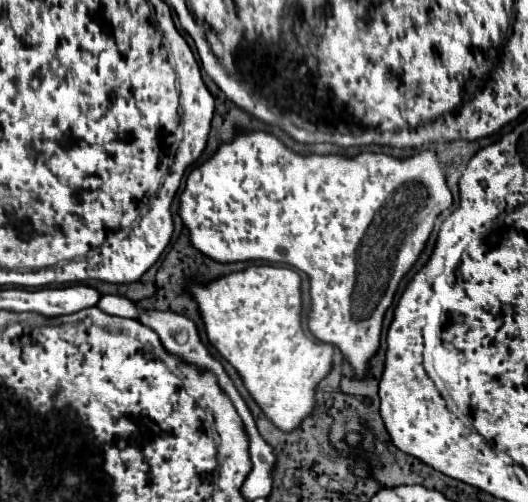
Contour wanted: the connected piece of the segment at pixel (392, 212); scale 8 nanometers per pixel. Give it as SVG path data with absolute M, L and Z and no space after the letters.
M249 132L219 146L207 162L189 174L179 214L191 232L191 244L217 262L285 262L309 274L309 330L321 342L337 346L351 362L357 378L363 378L369 358L379 348L383 314L393 302L399 280L421 254L433 230L435 216L449 208L451 202L445 172L431 150L405 160L369 152L355 158L301 156L269 132Z

